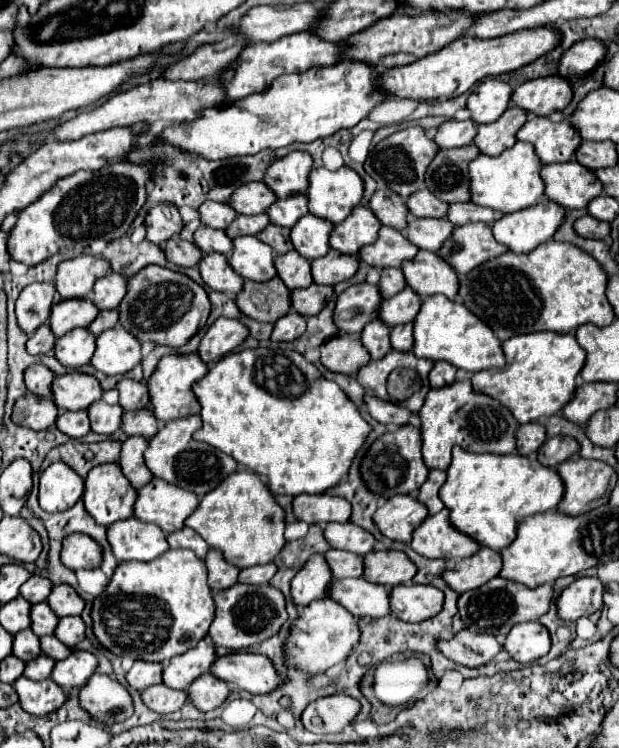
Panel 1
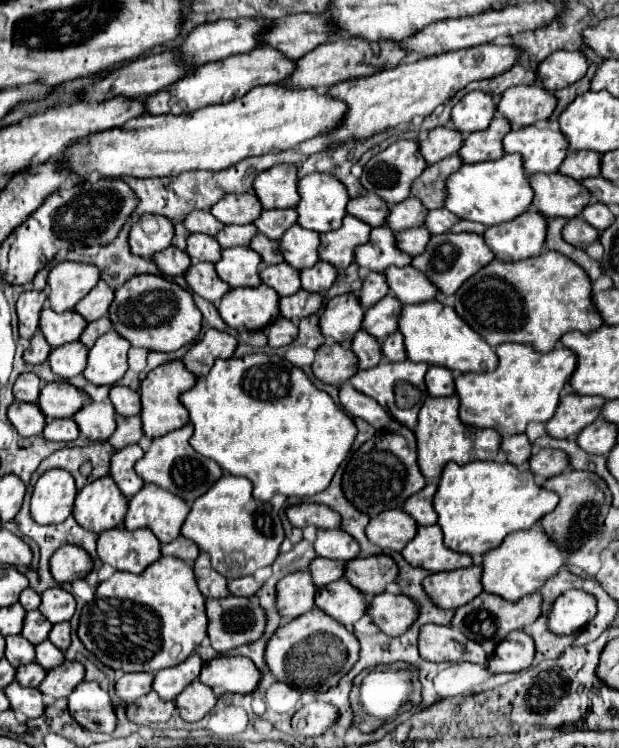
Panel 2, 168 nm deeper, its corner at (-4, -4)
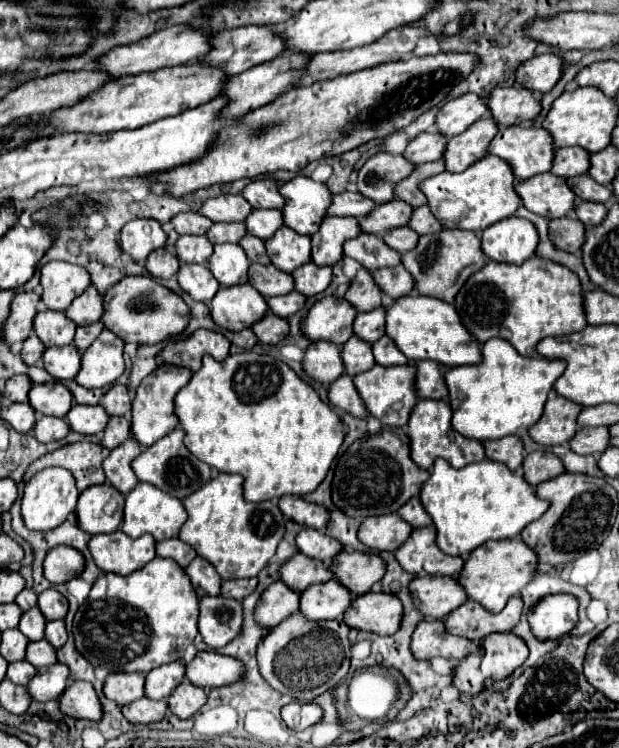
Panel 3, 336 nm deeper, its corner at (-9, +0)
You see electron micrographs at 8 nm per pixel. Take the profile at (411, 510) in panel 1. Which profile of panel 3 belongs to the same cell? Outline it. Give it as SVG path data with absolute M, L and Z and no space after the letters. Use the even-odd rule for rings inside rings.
M387 514L387 516L371 516L361 522L359 528L359 540L381 552L381 550L391 550L395 552L409 536L413 528L397 514Z

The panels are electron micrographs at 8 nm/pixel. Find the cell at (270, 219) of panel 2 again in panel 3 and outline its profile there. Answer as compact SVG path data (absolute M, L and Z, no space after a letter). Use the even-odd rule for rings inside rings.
M253 210L245 220L247 232L257 238L271 238L283 226L281 210Z

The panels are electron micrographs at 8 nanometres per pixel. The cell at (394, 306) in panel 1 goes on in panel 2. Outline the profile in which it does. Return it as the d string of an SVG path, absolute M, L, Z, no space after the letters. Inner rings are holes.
M388 294L378 304L366 310L362 330L366 330L370 336L382 342L386 336L390 336L390 332L396 332L394 320L398 318L398 308L402 308L402 304L398 304L398 300L394 300L394 296Z

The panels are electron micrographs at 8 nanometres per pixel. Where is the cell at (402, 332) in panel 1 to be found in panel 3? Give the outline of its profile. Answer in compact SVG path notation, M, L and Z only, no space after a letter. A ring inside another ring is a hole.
M383 336L381 340L377 340L373 344L373 356L375 362L381 366L393 366L393 364L407 364L407 356L403 356L399 352L399 348L395 348L395 344L391 344L391 340L387 340L387 336Z

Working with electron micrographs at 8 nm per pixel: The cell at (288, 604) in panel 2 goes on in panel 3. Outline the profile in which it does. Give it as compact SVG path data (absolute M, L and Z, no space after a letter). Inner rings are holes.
M275 582L271 584L257 602L255 618L263 626L277 626L287 616L299 610L299 592L287 588L287 584Z

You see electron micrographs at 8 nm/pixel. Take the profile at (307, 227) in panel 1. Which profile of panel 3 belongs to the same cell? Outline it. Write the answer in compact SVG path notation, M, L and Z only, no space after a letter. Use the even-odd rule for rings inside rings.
M283 226L267 240L267 254L277 268L293 272L301 264L311 262L311 238L299 236L297 232L291 232L291 228Z

